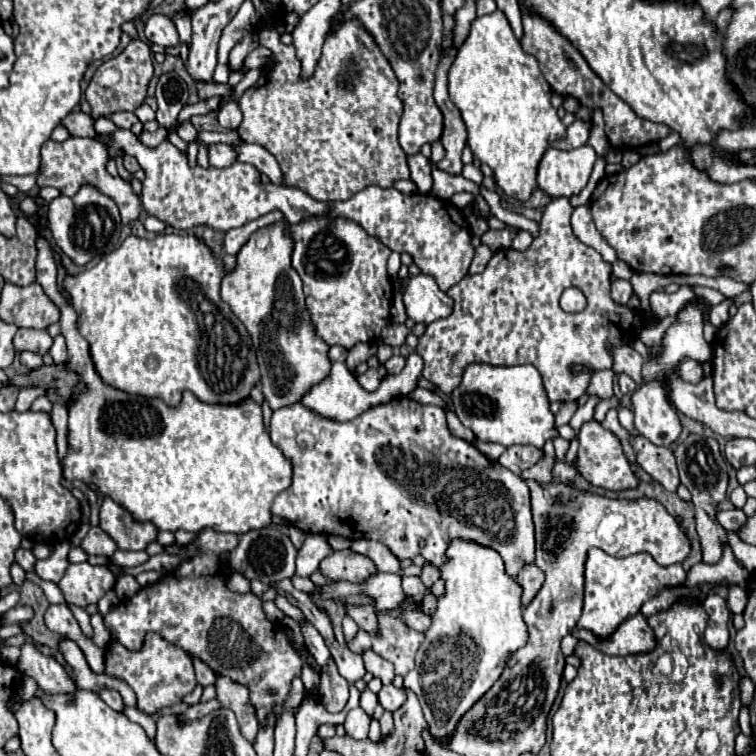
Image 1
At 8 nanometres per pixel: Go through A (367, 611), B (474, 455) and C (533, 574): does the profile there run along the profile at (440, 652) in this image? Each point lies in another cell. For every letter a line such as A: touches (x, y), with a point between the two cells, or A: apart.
A: apart
B: touches (482, 545)
C: touches (521, 592)

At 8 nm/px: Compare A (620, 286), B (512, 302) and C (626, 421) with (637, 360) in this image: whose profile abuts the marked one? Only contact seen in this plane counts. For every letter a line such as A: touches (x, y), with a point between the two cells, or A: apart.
A: apart
B: touches (609, 351)
C: apart

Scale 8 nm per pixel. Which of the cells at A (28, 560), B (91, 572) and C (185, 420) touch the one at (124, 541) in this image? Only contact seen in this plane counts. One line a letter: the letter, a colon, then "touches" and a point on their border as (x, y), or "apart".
A: apart
B: apart
C: touches (131, 514)

